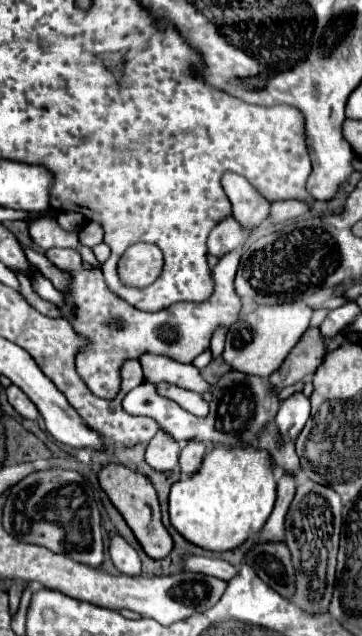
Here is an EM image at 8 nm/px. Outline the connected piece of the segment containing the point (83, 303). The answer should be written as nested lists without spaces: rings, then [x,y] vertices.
[[[50,249],[46,251],[46,257],[60,269],[66,269],[74,275],[74,283],[70,293],[64,293],[66,303],[62,307],[62,313],[70,319],[72,303],[76,303],[76,319],[70,319],[72,327],[86,335],[90,341],[88,347],[84,347],[76,357],[76,369],[88,389],[102,397],[102,399],[114,399],[120,375],[118,369],[126,359],[138,359],[142,353],[156,353],[166,355],[178,363],[192,363],[194,357],[204,353],[210,347],[212,333],[220,325],[234,325],[240,317],[240,297],[234,291],[234,277],[238,269],[242,249],[234,249],[228,255],[224,255],[218,265],[212,269],[212,281],[214,291],[212,295],[202,303],[190,303],[180,301],[170,305],[166,311],[160,313],[146,313],[140,309],[134,309],[124,299],[120,299],[116,293],[112,293],[102,277],[102,271],[98,269],[84,269],[80,255],[74,249]]]

